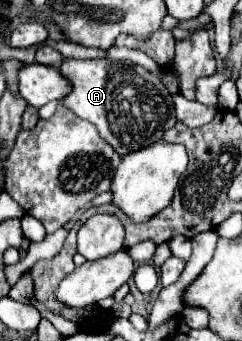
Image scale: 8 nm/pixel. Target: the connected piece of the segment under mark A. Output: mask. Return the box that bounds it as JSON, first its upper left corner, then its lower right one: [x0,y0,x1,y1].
[61,58,177,156]

